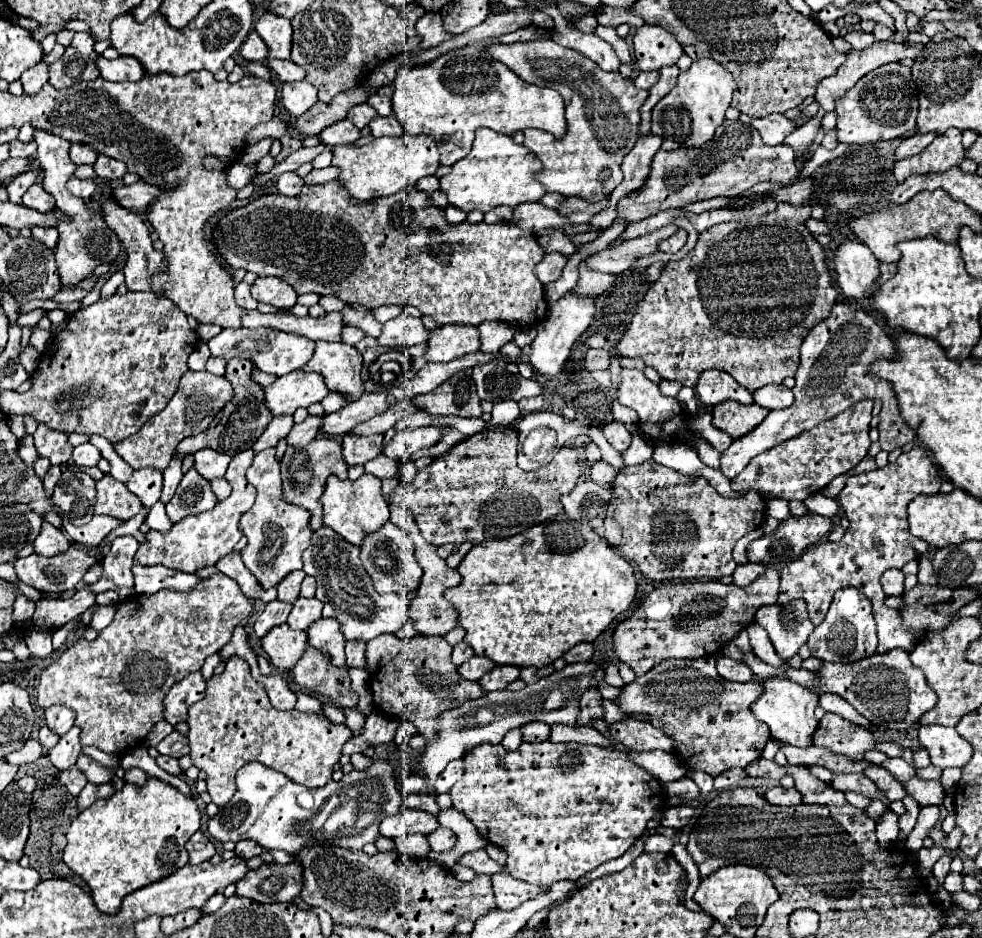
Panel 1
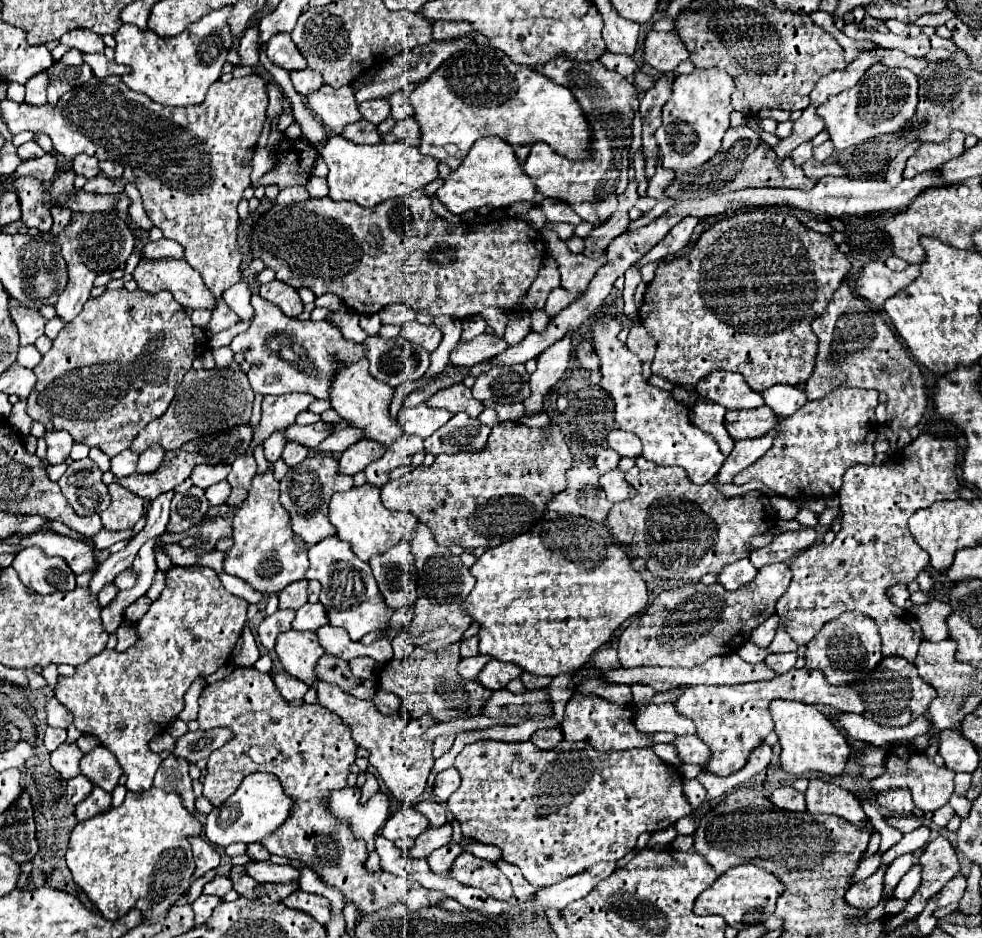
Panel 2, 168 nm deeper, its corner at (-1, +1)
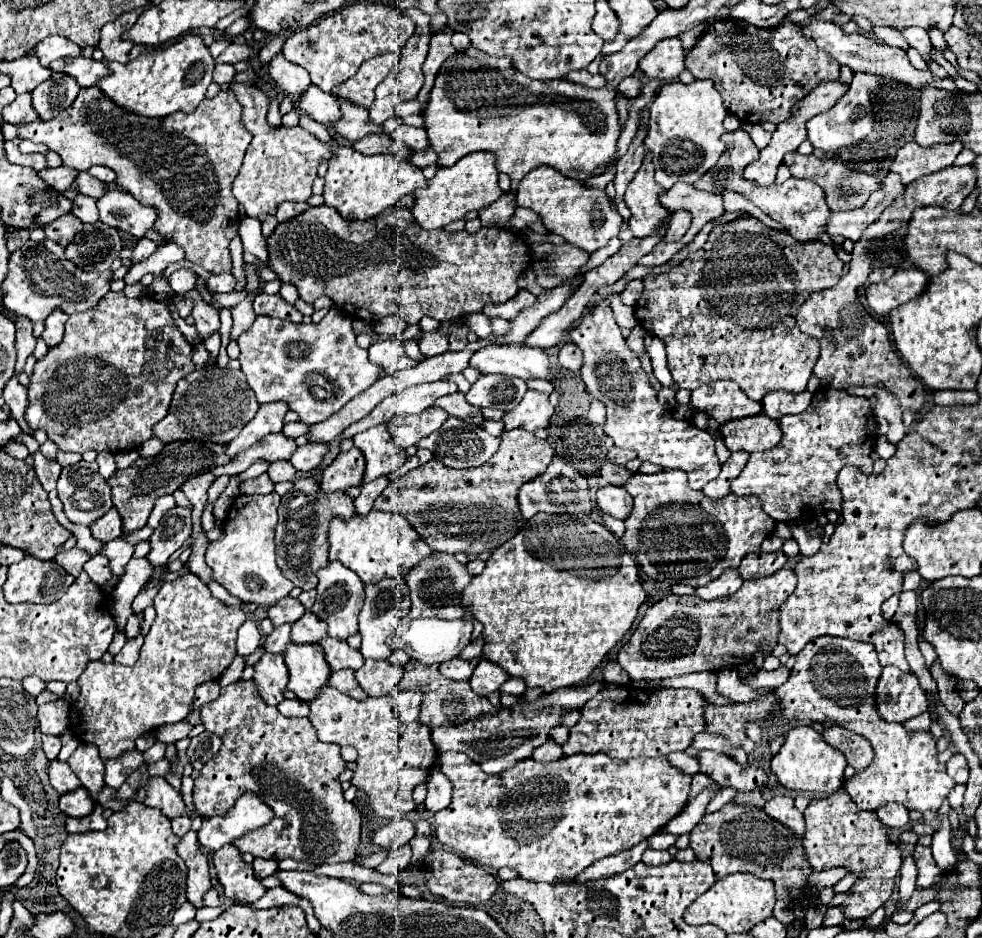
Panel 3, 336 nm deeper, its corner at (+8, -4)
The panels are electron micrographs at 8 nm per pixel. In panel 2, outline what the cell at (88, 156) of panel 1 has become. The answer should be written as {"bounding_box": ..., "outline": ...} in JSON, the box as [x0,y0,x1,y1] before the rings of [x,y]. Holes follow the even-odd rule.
{"bounding_box":[73,155,99,179],"outline":[[[77,155],[73,159],[73,171],[77,175],[83,175],[85,179],[93,179],[99,175],[99,161],[95,157],[89,157],[89,155]]]}

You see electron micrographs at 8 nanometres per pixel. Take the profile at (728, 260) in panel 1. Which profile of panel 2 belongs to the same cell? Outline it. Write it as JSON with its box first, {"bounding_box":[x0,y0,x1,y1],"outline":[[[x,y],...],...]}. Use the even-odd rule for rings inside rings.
{"bounding_box":[639,215,851,393],"outline":[[[735,215],[731,219],[723,219],[723,221],[715,223],[699,237],[699,241],[695,243],[695,247],[691,249],[691,253],[687,257],[675,259],[671,263],[661,263],[655,271],[655,279],[647,285],[647,291],[643,295],[643,303],[639,309],[639,319],[641,319],[641,325],[649,331],[649,335],[657,339],[657,353],[653,359],[653,375],[661,375],[675,385],[697,385],[711,371],[719,371],[719,369],[735,371],[735,373],[741,373],[745,377],[745,381],[749,383],[749,387],[755,389],[757,393],[765,391],[777,383],[783,383],[783,385],[805,383],[813,373],[815,355],[817,355],[817,339],[815,339],[815,333],[811,331],[811,321],[823,313],[831,295],[841,285],[841,281],[849,273],[849,269],[851,269],[849,257],[845,257],[845,253],[839,251],[837,243],[833,247],[833,239],[829,235],[821,235],[821,233],[807,229],[793,215],[785,215],[783,227],[775,227],[775,231],[761,229],[761,225],[751,223],[751,217],[747,217],[747,215]]]}

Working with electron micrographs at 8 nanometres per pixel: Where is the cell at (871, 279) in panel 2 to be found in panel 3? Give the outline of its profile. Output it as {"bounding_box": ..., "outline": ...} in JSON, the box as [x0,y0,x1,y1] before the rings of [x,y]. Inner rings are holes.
{"bounding_box":[866,268,928,314],"outline":[[[918,268],[898,270],[894,276],[880,284],[870,284],[866,292],[868,306],[876,314],[888,314],[890,310],[898,308],[900,304],[916,298],[928,284],[928,274]]]}

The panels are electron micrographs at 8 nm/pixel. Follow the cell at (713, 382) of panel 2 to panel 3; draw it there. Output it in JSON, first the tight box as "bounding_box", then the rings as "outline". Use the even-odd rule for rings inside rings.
{"bounding_box":[690,382,762,424],"outline":[[[712,382],[702,388],[696,388],[692,392],[690,404],[696,410],[706,412],[708,416],[714,416],[720,424],[726,420],[742,418],[742,416],[754,416],[762,412],[762,404],[756,400],[750,400],[734,382]]]}

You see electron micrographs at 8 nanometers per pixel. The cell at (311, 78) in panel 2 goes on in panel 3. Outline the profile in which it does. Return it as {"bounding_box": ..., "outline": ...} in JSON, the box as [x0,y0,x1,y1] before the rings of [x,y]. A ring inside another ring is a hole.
{"bounding_box":[298,84,340,128],"outline":[[[310,84],[302,92],[302,96],[298,98],[298,108],[302,112],[306,112],[308,116],[312,116],[316,122],[322,122],[326,128],[332,128],[330,124],[340,116],[340,108],[338,108],[336,98],[332,94],[322,92],[314,84]]]}

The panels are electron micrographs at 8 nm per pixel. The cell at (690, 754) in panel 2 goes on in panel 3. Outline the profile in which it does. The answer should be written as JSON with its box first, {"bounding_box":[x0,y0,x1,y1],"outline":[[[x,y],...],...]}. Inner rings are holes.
{"bounding_box":[696,750,768,790],"outline":[[[700,750],[696,756],[700,772],[710,776],[720,786],[734,786],[738,790],[756,790],[768,784],[768,776],[762,768],[740,766],[726,754],[714,750]]]}

